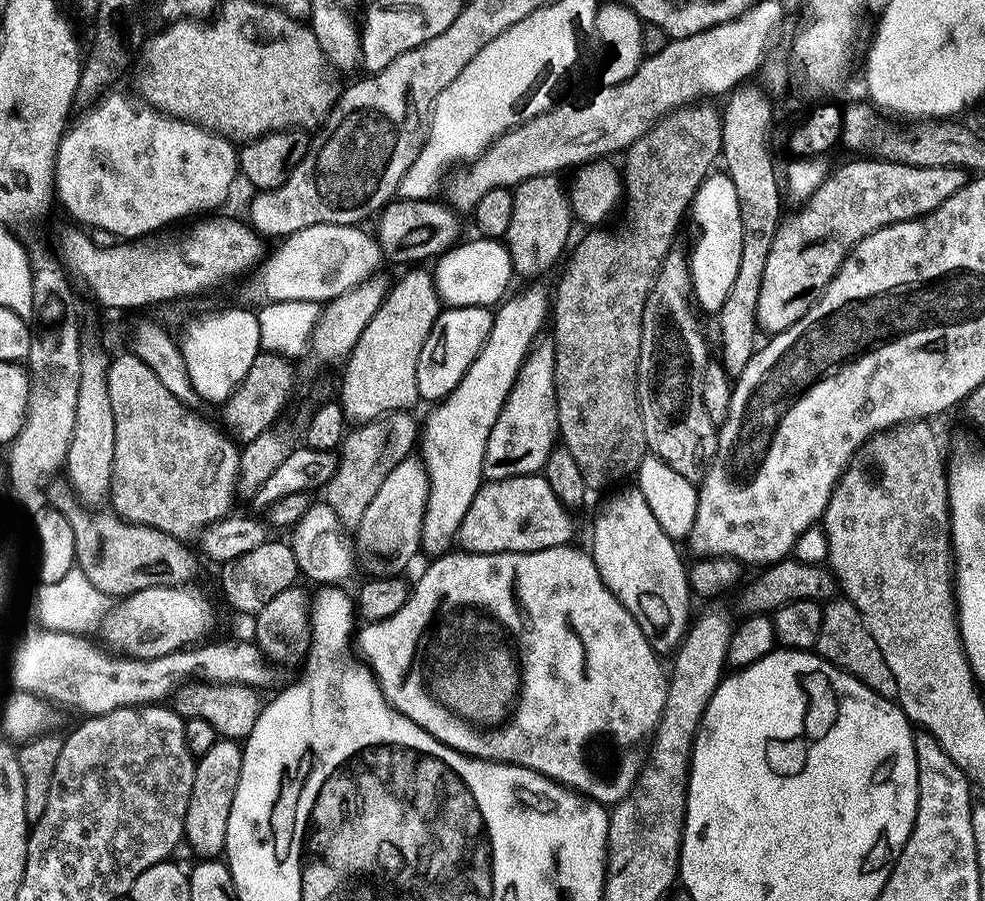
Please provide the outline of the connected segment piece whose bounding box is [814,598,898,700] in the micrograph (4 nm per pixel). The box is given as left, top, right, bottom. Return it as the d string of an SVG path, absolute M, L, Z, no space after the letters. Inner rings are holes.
M833 598L823 605L822 630L818 630L818 642L814 649L817 656L833 664L838 670L850 674L850 678L858 678L862 686L874 690L887 700L895 700L898 694L898 682L894 682L894 674L890 666L886 666L886 658L882 658L882 650L878 650L878 642L874 642L874 634L866 630L866 622L862 622L862 614L847 598Z

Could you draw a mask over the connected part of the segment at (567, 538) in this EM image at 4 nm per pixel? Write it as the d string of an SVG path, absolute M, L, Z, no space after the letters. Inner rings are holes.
M543 474L489 480L481 484L466 518L462 518L458 544L465 552L502 554L503 552L537 552L547 548L571 545L576 524Z

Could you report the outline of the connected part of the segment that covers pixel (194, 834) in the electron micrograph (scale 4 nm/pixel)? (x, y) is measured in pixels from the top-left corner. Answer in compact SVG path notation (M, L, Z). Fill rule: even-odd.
M217 738L213 749L196 760L190 806L186 806L184 842L199 859L217 859L223 853L226 828L230 822L230 806L234 806L238 778L242 778L243 757L244 749L237 741Z

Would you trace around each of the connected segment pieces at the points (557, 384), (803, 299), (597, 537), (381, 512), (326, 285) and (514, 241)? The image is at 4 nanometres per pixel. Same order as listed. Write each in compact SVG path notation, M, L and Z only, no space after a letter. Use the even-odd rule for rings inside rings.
M693 102L690 104L686 104L681 108L675 108L672 112L668 113L667 116L660 117L659 120L653 124L651 130L646 134L642 134L642 138L638 138L630 145L629 148L623 153L622 159L624 159L624 166L622 164L622 181L623 181L623 195L626 197L626 202L628 198L628 229L625 230L624 233L621 234L620 240L615 240L614 237L611 236L608 232L602 232L604 230L592 230L589 231L589 236L585 238L585 240L580 240L574 247L571 249L570 255L567 257L566 263L563 265L564 273L560 276L560 281L556 284L556 296L554 292L554 299L550 304L550 332L552 328L552 336L550 336L551 343L556 345L556 357L554 358L554 390L556 391L556 413L558 414L558 426L560 427L560 431L558 433L559 439L562 441L562 447L565 450L569 451L570 454L574 458L574 462L578 464L578 470L581 471L582 478L585 480L587 487L589 489L594 490L594 488L608 488L611 484L619 485L621 482L619 480L624 480L627 478L635 477L636 473L640 471L640 463L644 461L644 457L649 455L648 443L646 442L646 434L642 430L642 414L640 413L640 403L636 400L636 364L640 361L640 343L642 342L642 310L646 306L646 298L650 294L650 290L652 289L652 281L656 278L656 271L660 269L660 262L664 259L664 255L672 249L672 247L677 243L676 240L676 231L680 228L680 223L683 220L686 220L686 213L691 209L692 200L696 196L696 191L700 189L700 183L703 182L709 176L709 174L717 167L718 161L721 159L720 147L722 146L722 112L719 107L716 108L712 102Z
M852 158L841 168L833 167L807 202L799 205L793 216L785 215L780 221L774 246L770 246L770 255L766 258L766 270L762 270L757 329L775 334L794 326L836 277L842 262L862 238L891 224L927 216L964 183L963 168L923 168L879 158Z
M621 487L617 496L601 506L592 524L590 555L602 582L630 610L655 652L672 654L690 627L688 569L685 561L680 561L677 541L664 533L662 526L658 526L658 518L646 506L642 490L631 487Z
M409 454L386 476L374 499L366 508L362 520L354 529L355 547L378 558L375 573L403 575L406 564L421 549L421 526L424 524L425 506L429 496L428 475L424 463L417 455ZM392 556L392 558L386 558ZM386 558L386 559L384 559Z
M315 224L314 226L306 226L306 230L298 230L294 234L283 237L279 241L280 244L276 248L276 253L272 257L265 259L263 263L259 265L251 273L250 279L252 281L248 284L248 296L256 303L256 306L263 306L265 304L281 304L289 300L290 302L310 302L311 304L320 304L321 302L327 302L329 300L336 300L340 296L351 292L352 289L358 287L358 285L366 279L369 279L381 271L380 260L382 261L382 253L380 251L380 245L377 244L375 235L371 231L363 232L363 227L355 224Z
M552 174L535 176L526 178L512 189L514 210L510 217L510 230L506 230L502 240L507 247L513 273L517 277L525 276L528 282L535 281L532 280L535 276L546 275L556 263L559 265L569 247L568 235L572 232L574 217L567 191L562 186L560 189L556 180L559 179Z

